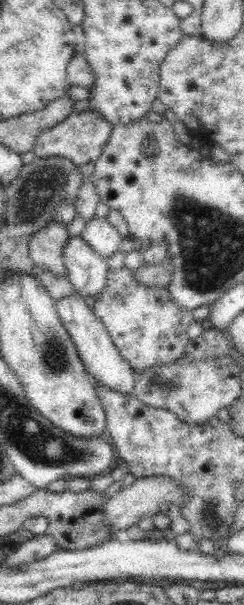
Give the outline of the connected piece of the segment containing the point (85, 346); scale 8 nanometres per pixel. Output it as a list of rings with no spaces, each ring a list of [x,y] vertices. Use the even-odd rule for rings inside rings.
[[[75,291],[73,295],[55,300],[55,308],[57,308],[59,319],[70,333],[78,355],[91,377],[96,379],[96,382],[100,383],[105,389],[112,389],[123,395],[131,394],[135,383],[135,371],[120,355],[120,351],[113,344],[104,323],[85,304],[84,297]]]

